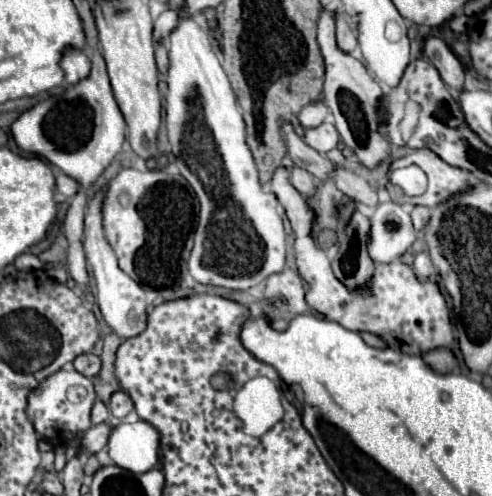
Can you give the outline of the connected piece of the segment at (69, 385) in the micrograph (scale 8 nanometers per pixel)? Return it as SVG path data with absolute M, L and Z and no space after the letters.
M60 369L46 377L30 395L28 395L28 409L36 433L42 439L48 439L52 445L68 445L70 439L82 435L90 423L90 409L96 401L94 385L88 377L74 369Z

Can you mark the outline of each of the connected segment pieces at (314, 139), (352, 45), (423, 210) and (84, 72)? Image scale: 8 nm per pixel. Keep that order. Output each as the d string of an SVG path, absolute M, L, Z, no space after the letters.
M326 121L326 123L322 123L322 125L316 127L316 129L306 129L306 131L304 131L304 141L306 141L312 149L316 149L318 153L328 153L330 149L338 147L340 135L338 135L336 127Z
M336 11L334 19L336 19L336 39L338 39L338 47L342 51L346 51L346 53L352 53L356 49L356 45L358 45L356 43L356 33L354 33L352 25L348 23L346 15L340 13L340 11Z
M414 207L412 211L412 221L414 221L414 229L420 231L426 227L426 223L430 221L430 209L428 207Z
M68 49L60 61L64 73L66 73L66 81L70 85L76 85L78 81L86 79L90 73L90 59L84 55L84 51L78 49Z

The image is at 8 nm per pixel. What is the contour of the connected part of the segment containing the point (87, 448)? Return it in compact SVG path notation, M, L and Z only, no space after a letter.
M100 423L100 425L94 425L90 427L84 435L82 435L82 449L80 453L98 453L100 449L104 449L108 445L108 437L112 433L112 425L108 423Z

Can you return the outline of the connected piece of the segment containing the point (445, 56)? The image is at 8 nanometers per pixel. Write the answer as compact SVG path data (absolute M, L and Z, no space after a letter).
M436 35L426 37L424 39L424 55L438 69L438 73L446 85L454 87L456 91L462 91L462 83L464 83L462 63L452 53L452 49L444 43L444 39L440 39Z

